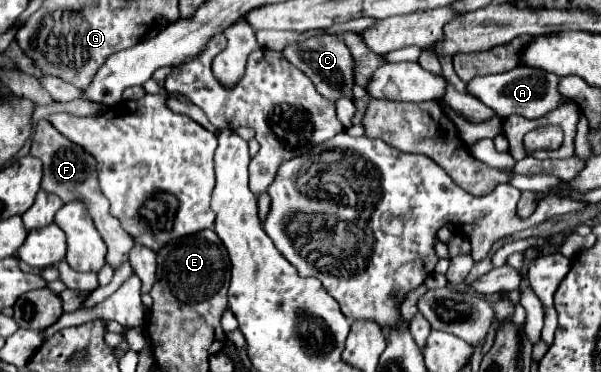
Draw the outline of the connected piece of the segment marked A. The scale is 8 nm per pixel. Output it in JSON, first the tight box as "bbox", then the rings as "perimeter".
{"bbox":[467,65,563,119],"perimeter":[[[519,65],[513,71],[499,73],[499,75],[485,75],[471,79],[467,83],[467,89],[473,97],[483,101],[487,107],[491,107],[499,117],[509,115],[521,115],[527,119],[539,119],[541,115],[547,115],[549,111],[557,109],[563,101],[563,95],[559,93],[559,77],[553,73],[547,73],[537,67]]]}

